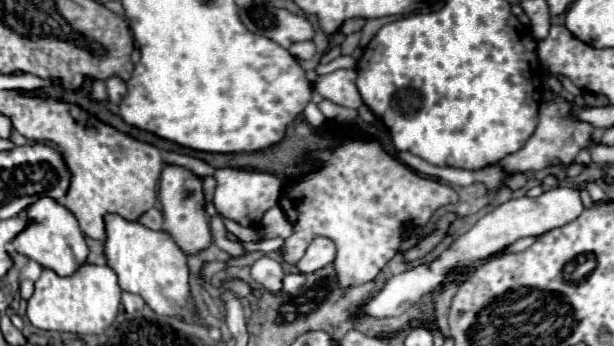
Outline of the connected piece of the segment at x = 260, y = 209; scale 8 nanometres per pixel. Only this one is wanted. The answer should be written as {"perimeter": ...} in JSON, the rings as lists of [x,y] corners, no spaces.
{"perimeter":[[[225,167],[217,169],[215,179],[217,179],[217,189],[215,189],[215,207],[221,215],[237,221],[239,225],[257,225],[263,213],[271,207],[277,205],[281,197],[283,183],[271,175],[271,173],[253,173],[261,171],[251,171],[246,169],[237,169]]]}

